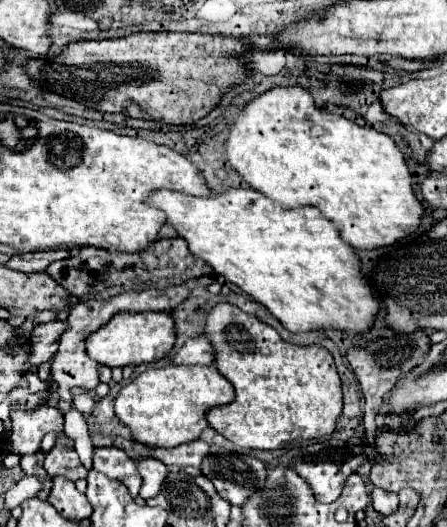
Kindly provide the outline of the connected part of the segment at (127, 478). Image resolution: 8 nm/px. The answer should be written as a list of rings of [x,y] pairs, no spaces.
[[[96,447],[94,449],[94,467],[110,479],[120,479],[130,489],[132,497],[138,497],[142,477],[136,473],[136,461],[132,461],[122,449],[116,447]]]

